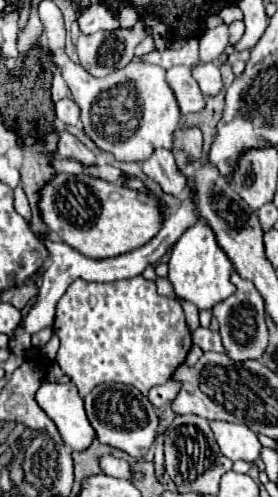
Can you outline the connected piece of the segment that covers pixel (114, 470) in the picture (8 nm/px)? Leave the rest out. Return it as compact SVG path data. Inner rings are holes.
M102 456L100 466L102 466L104 474L108 474L108 476L126 478L126 480L140 480L142 478L142 474L132 474L126 460L120 460L120 458L114 458L114 456Z

